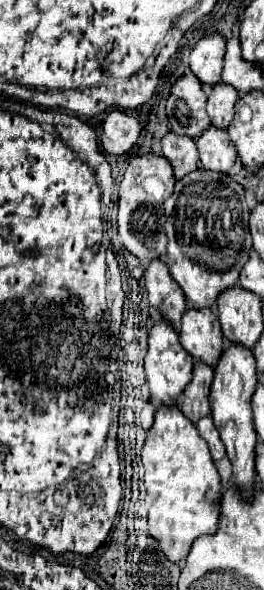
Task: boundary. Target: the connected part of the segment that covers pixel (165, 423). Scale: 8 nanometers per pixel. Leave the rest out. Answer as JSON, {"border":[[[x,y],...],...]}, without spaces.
{"border":[[[179,407],[157,409],[141,459],[149,501],[149,535],[159,543],[159,549],[171,563],[179,563],[187,557],[197,537],[217,531],[219,501],[223,495],[219,471],[209,457],[205,439]]]}

